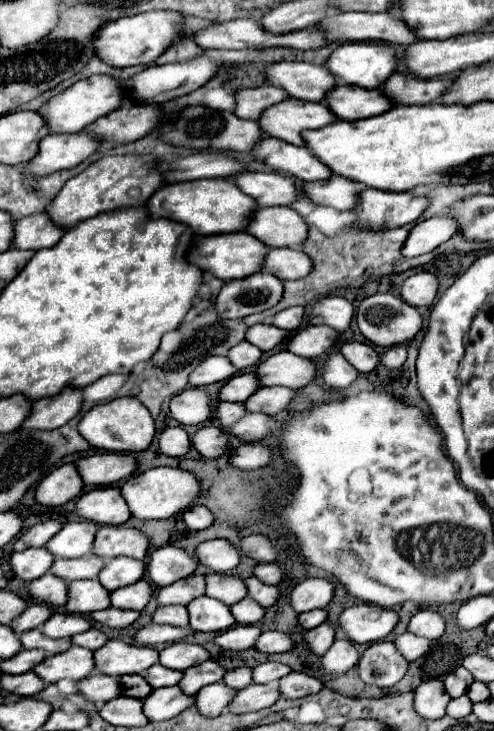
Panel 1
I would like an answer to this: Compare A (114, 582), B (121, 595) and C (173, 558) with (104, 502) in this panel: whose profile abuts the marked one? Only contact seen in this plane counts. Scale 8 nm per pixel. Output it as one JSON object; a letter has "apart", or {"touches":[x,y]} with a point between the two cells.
{"A":"apart","B":"apart","C":"apart"}

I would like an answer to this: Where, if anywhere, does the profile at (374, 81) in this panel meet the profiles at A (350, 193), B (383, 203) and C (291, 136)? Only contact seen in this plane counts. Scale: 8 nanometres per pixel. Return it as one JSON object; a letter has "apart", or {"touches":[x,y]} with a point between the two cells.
{"A":"apart","B":"apart","C":"apart"}

